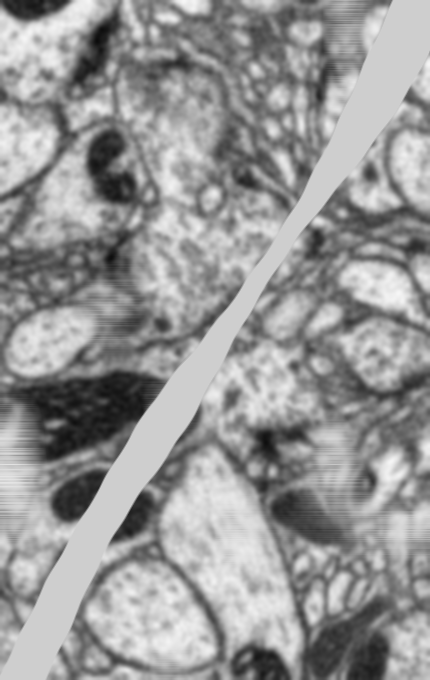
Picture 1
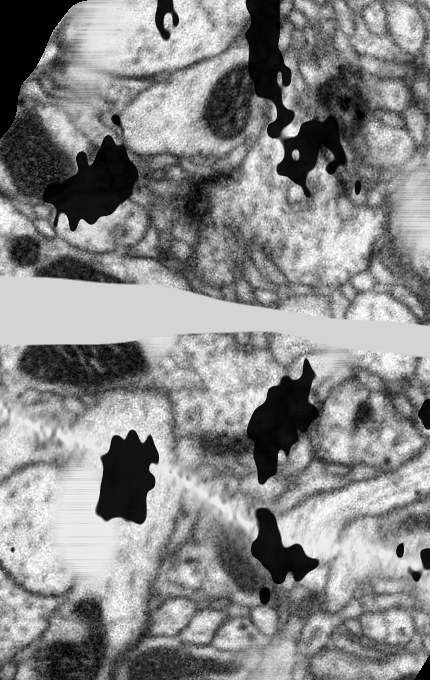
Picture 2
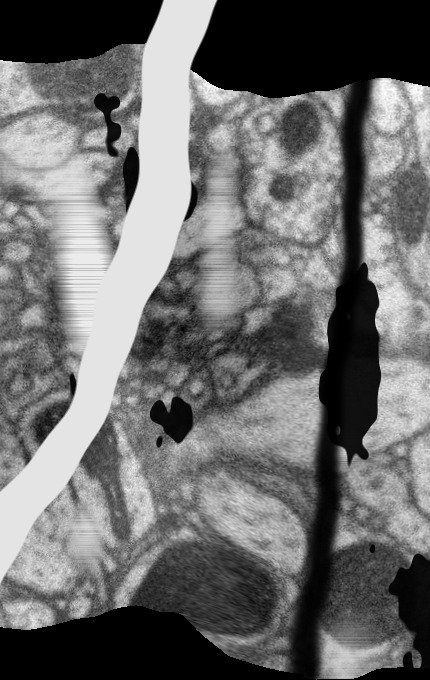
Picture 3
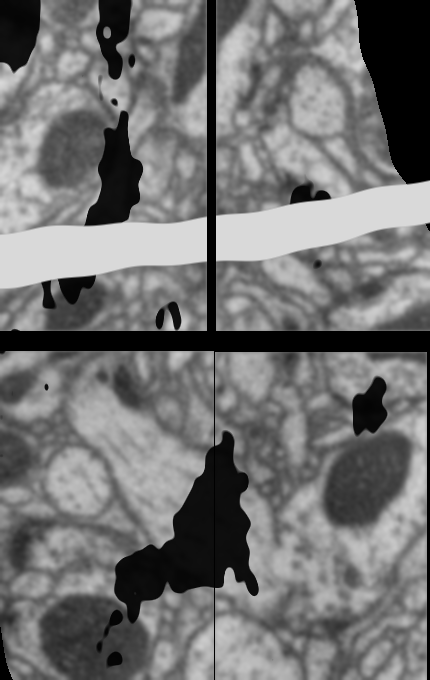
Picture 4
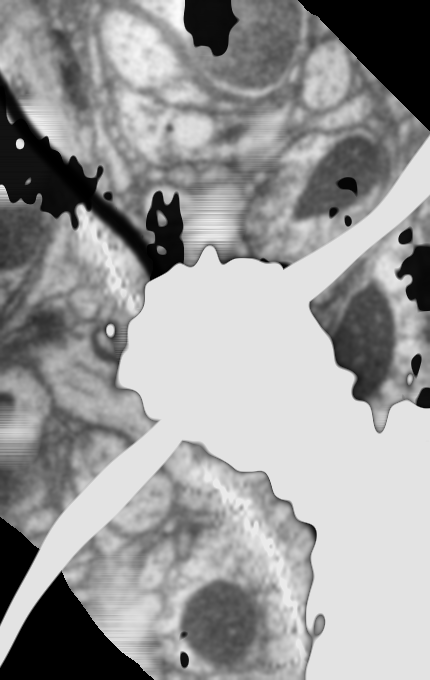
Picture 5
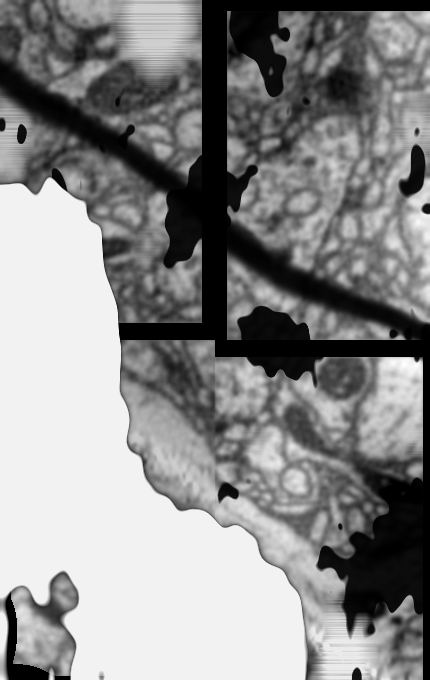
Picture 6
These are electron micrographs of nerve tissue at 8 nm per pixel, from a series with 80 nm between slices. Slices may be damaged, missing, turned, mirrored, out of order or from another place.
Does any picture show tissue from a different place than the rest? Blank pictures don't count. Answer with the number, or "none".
6

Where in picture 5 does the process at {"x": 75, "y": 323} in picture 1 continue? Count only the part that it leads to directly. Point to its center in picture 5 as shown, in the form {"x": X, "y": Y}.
{"x": 140, "y": 499}

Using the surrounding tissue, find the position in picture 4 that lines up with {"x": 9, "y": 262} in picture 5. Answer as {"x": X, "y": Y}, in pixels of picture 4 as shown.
{"x": 63, "y": 186}

